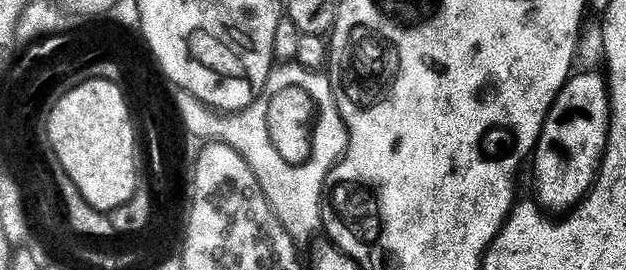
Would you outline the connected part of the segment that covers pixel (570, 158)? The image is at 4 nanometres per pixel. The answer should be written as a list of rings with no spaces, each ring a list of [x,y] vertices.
[[[599,72],[571,75],[562,88],[562,93],[551,106],[542,127],[542,137],[539,138],[538,146],[532,153],[534,188],[538,191],[537,203],[554,214],[569,213],[571,209],[581,204],[600,175],[602,157],[606,154],[606,139],[610,136],[610,89],[607,77]]]

